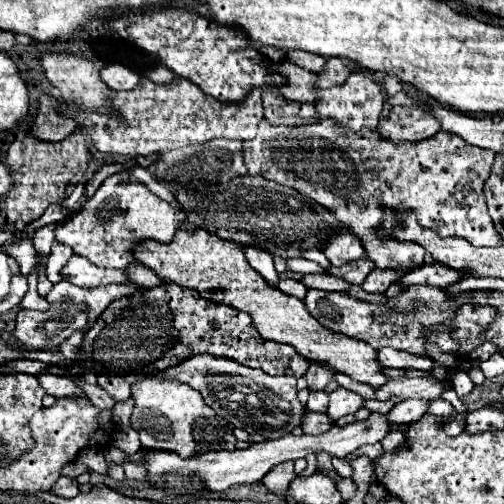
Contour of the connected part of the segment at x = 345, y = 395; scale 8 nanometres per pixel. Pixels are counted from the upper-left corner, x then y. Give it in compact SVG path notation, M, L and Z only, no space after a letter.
M337 387L333 393L329 393L329 411L327 411L327 417L337 421L339 417L353 415L361 407L363 407L363 397L361 395L353 393L353 391L347 391L343 387Z

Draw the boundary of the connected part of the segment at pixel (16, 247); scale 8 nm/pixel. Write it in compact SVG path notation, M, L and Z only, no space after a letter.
M23 239L23 241L19 241L19 243L13 243L13 245L5 247L3 251L17 261L21 275L27 277L27 275L35 269L35 263L37 263L37 255L35 255L35 253L37 253L37 251L35 251L31 239Z

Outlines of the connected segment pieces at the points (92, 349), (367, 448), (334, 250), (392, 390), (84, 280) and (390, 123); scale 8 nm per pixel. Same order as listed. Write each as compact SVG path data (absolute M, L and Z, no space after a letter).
M163 283L157 287L143 287L137 289L133 295L119 297L115 299L99 317L97 321L89 327L85 335L85 345L83 353L89 355L93 367L97 373L113 373L113 375L147 375L149 371L153 373L169 369L185 359L191 359L197 353L209 353L215 357L227 357L233 359L245 367L257 367L263 369L267 375L293 375L293 377L303 377L309 361L301 359L301 355L291 347L283 343L273 343L267 341L259 335L259 331L253 327L251 317L247 313L241 313L237 309L231 309L229 305L223 303L213 303L203 297L199 297L195 291L179 287L175 283Z
M375 443L375 445L363 445L363 449L357 449L357 451L353 451L353 453L351 453L351 455L349 455L345 461L349 463L353 457L357 457L357 455L363 455L363 453L365 453L365 455L369 455L373 461L375 461L375 459L379 459L379 457L383 455L381 443Z
M341 231L327 239L323 253L331 265L341 267L343 261L355 261L357 257L363 257L365 249L361 249L361 241L357 241L357 237L353 237L353 233Z
M405 379L405 381L393 381L389 385L383 385L381 389L375 389L377 399L385 401L389 397L403 397L403 399L439 399L445 389L451 387L451 381L439 381L439 379Z
M73 255L67 265L61 269L63 281L69 281L79 287L99 287L99 285L109 285L109 283L123 283L127 281L123 271L117 269L101 269L93 265L89 259Z
M389 105L383 109L377 129L391 141L423 141L437 135L441 125L425 107Z

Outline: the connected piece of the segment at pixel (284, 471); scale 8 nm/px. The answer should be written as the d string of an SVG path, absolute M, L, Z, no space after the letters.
M285 461L285 463L273 467L273 469L267 473L267 477L263 479L263 485L265 485L271 493L275 493L275 495L279 495L279 497L285 497L285 491L287 491L287 487L289 487L289 483L291 483L293 479L295 479L293 461Z

